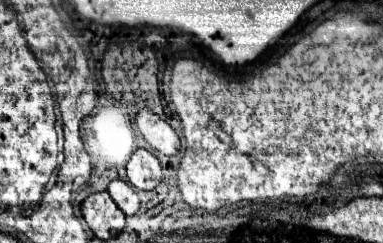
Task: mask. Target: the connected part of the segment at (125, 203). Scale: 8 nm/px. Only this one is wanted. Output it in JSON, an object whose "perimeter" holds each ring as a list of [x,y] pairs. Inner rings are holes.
{"perimeter":[[[114,179],[114,181],[108,185],[108,193],[110,193],[110,197],[114,199],[114,203],[116,203],[126,215],[134,215],[134,213],[138,211],[140,199],[138,199],[136,191],[134,191],[128,183],[124,183],[124,181],[120,181],[120,179]]]}

